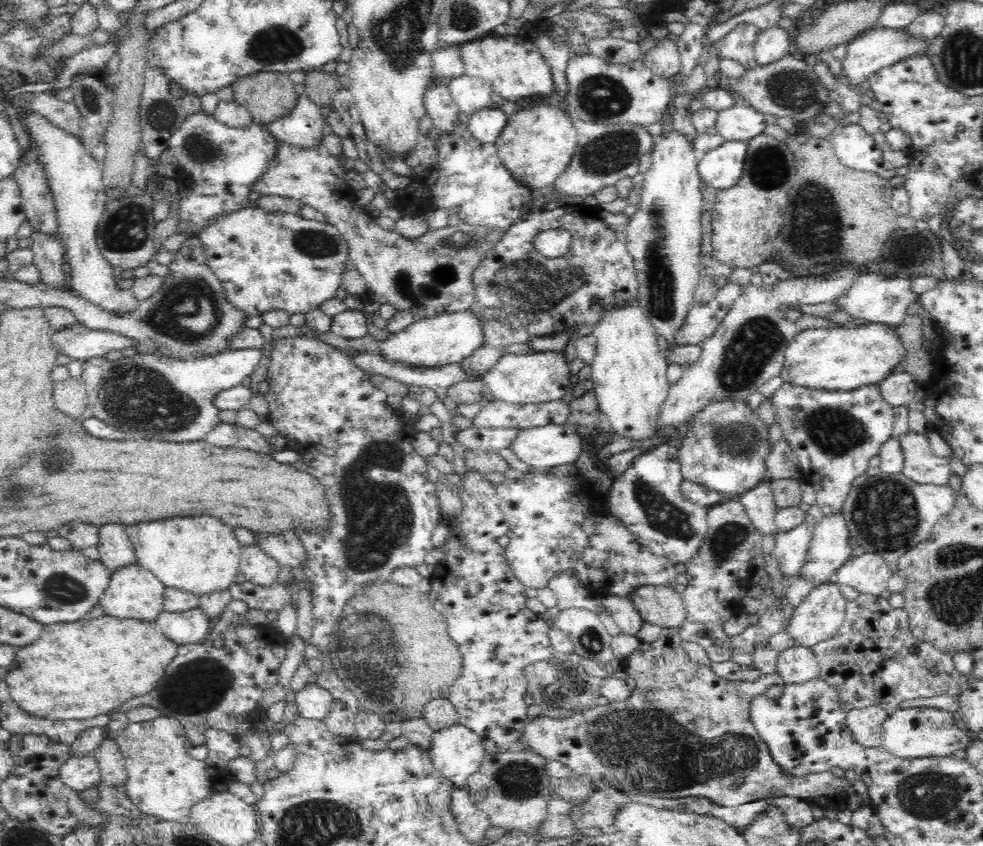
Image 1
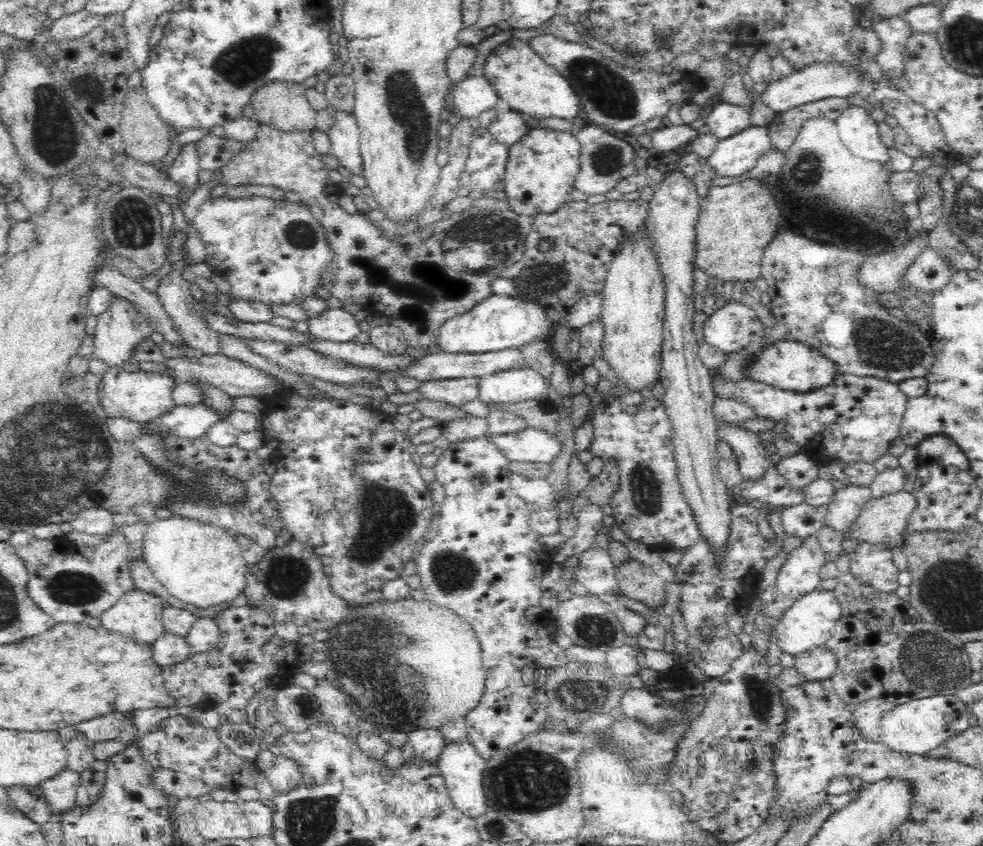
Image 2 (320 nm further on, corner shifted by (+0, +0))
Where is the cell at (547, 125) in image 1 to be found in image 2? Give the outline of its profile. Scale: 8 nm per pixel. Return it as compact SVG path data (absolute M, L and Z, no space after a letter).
M534 128L520 142L508 147L505 170L505 201L520 216L536 216L560 209L570 202L576 174L580 170L581 144L572 132Z

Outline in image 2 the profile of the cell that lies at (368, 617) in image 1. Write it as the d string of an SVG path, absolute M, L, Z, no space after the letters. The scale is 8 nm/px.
M413 596L397 602L382 600L356 606L345 621L328 632L324 640L327 645L325 661L329 668L326 679L352 699L362 731L438 729L450 720L463 720L478 706L484 694L486 674L482 668L480 642L472 626L447 607Z

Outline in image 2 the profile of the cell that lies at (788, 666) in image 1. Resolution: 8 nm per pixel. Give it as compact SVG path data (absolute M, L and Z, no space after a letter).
M825 644L794 657L794 668L802 674L805 681L830 679L837 664L836 655Z

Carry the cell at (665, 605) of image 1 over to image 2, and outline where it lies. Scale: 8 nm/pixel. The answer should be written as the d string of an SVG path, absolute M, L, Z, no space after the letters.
M628 559L615 568L615 578L622 594L658 609L666 604L666 582L654 570L636 559Z

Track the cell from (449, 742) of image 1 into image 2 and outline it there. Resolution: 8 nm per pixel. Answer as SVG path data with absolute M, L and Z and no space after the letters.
M468 740L446 743L436 764L444 777L445 787L450 793L452 804L474 819L483 816L489 807L483 785L485 764L486 761L477 753L475 747Z

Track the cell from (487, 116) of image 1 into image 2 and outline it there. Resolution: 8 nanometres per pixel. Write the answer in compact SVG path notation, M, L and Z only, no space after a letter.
M501 108L499 110L498 116L494 119L488 130L498 142L509 147L525 138L529 130L526 122L524 122L524 118L520 116L521 113L516 111L506 112L506 110L508 109Z

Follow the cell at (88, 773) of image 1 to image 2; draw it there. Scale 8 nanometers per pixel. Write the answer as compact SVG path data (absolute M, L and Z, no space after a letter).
M66 768L60 770L56 776L39 784L47 798L51 816L54 819L59 818L63 813L67 813L75 807L80 782L81 775Z

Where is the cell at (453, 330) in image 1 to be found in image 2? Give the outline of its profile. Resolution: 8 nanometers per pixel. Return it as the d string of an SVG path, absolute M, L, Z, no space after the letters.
M492 295L479 302L470 312L446 320L438 328L437 344L447 353L494 353L499 350L520 349L526 344L545 341L555 324L538 303L526 299Z

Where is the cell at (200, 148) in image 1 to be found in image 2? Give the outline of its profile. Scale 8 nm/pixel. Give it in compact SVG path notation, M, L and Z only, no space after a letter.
M195 142L187 143L181 148L177 158L171 164L168 175L176 184L179 184L183 188L182 194L177 197L182 201L182 203L184 203L179 204L180 208L184 208L186 206L192 192L194 192L194 188L196 188L196 184L198 184L198 170L199 156L196 152Z

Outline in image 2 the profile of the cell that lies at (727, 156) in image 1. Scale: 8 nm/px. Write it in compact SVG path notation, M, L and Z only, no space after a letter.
M750 126L731 138L719 140L707 161L718 176L740 176L754 168L756 161L770 148L767 126Z

